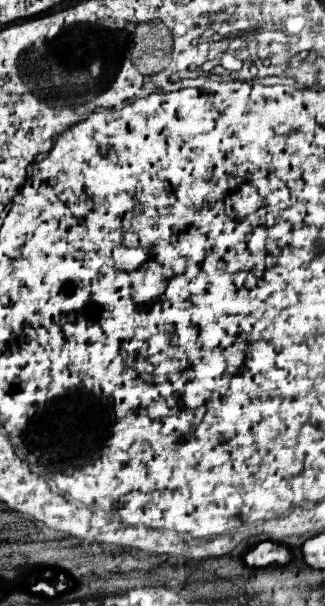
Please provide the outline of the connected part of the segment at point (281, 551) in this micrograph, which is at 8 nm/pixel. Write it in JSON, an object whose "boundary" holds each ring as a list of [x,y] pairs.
{"boundary":[[[259,542],[255,546],[251,546],[243,558],[245,566],[249,568],[267,568],[267,566],[285,566],[291,560],[291,552],[287,546],[283,544],[275,544],[275,542]]]}

